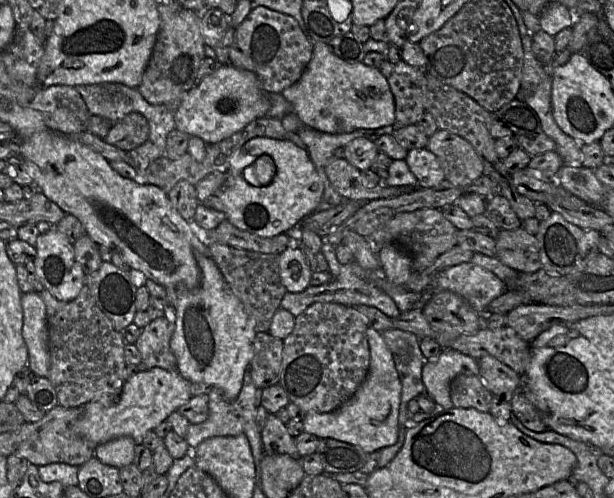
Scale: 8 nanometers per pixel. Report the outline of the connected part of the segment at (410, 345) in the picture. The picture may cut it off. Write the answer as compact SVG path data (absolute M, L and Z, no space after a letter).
M398 329L386 330L380 333L382 333L385 343L393 355L395 367L402 384L401 403L398 417L398 440L394 445L380 450L378 468L384 468L394 459L404 444L405 433L410 427L410 420L412 420L413 416L408 412L408 402L425 392L425 386L422 380L422 371L426 359L420 349L420 339L415 334Z

